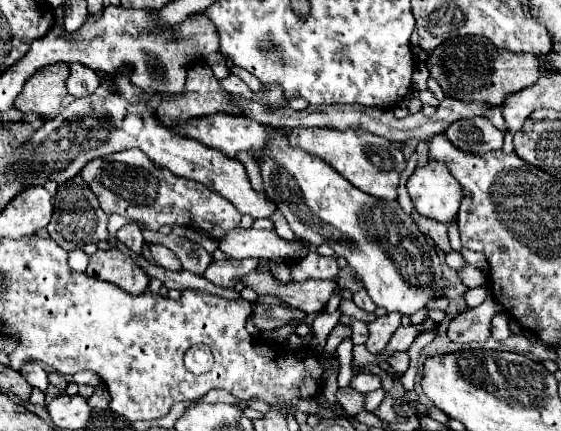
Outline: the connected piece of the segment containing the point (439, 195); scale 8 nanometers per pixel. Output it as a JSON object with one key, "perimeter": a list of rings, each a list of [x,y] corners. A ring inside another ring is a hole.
{"perimeter":[[[429,160],[417,168],[407,180],[407,190],[419,214],[445,224],[457,216],[463,192],[443,162]]]}

